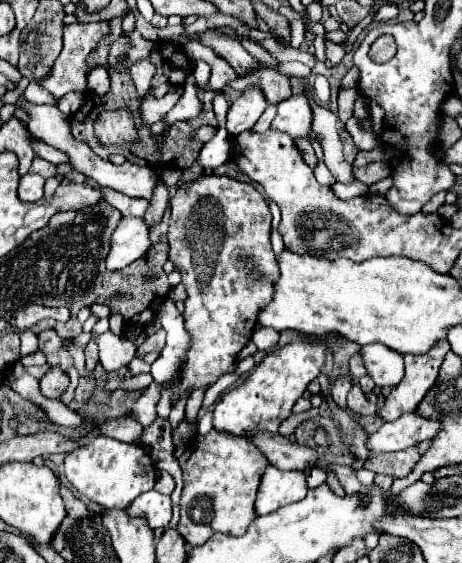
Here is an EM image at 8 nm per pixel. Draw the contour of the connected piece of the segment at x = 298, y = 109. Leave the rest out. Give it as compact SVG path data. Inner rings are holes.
M299 92L279 102L279 110L275 120L271 122L271 128L287 132L293 138L299 138L299 136L307 136L311 122L313 122L313 112L309 98L305 92Z

